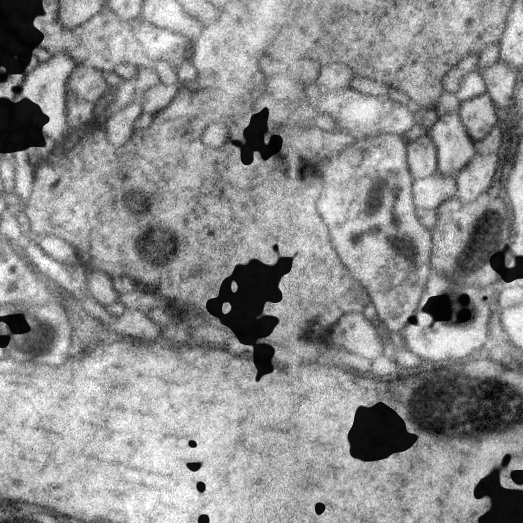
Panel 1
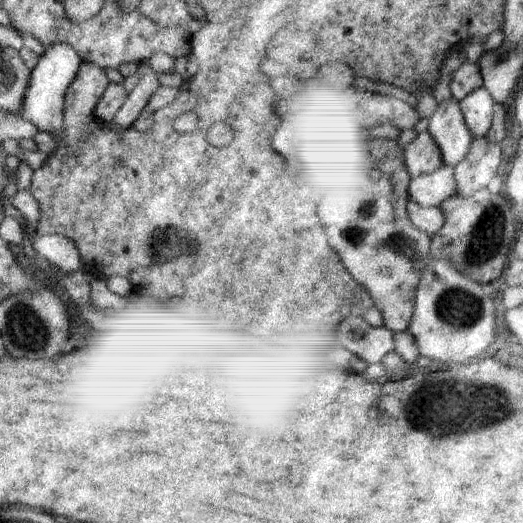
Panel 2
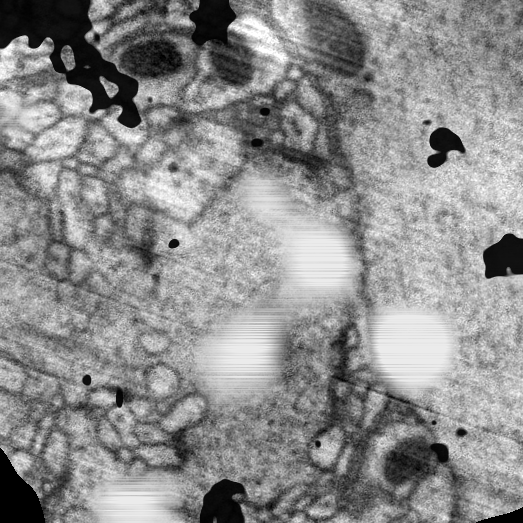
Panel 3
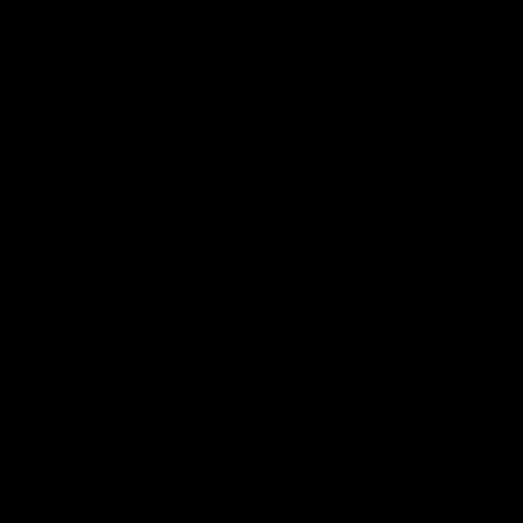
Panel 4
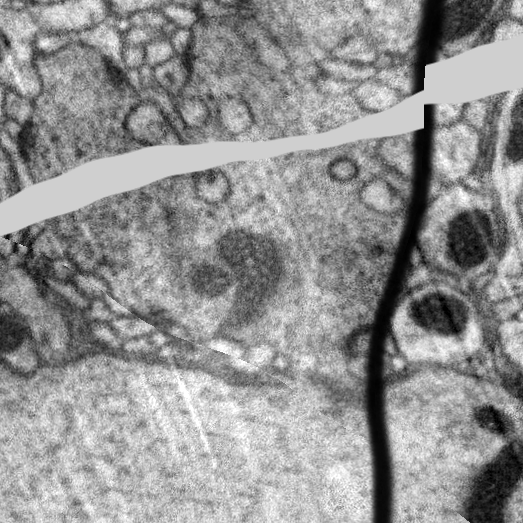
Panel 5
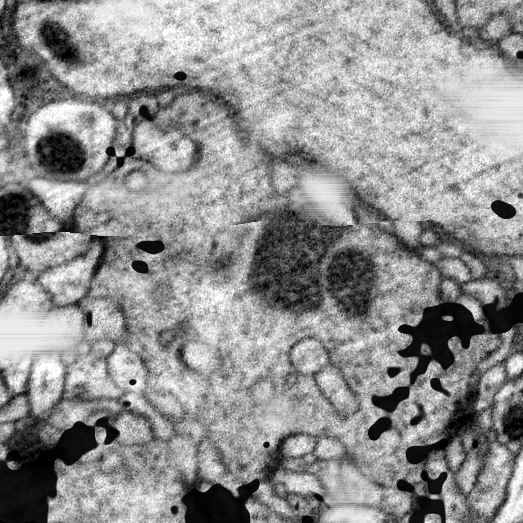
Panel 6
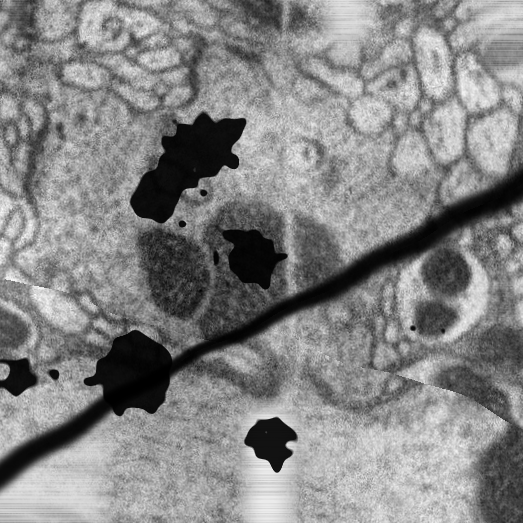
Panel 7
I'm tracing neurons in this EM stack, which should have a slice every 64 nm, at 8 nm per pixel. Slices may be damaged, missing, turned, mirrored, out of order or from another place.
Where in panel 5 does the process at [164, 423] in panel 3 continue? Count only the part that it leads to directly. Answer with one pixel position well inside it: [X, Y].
[148, 124]

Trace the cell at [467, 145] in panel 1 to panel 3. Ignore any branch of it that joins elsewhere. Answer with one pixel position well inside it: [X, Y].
[61, 138]

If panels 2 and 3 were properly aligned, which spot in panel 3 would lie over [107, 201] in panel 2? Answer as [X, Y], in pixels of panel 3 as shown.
[261, 427]

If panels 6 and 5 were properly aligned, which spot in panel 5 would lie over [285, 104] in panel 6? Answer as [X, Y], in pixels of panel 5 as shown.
[305, 436]

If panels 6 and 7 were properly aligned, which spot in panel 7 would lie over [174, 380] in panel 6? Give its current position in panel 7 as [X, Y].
[314, 122]

